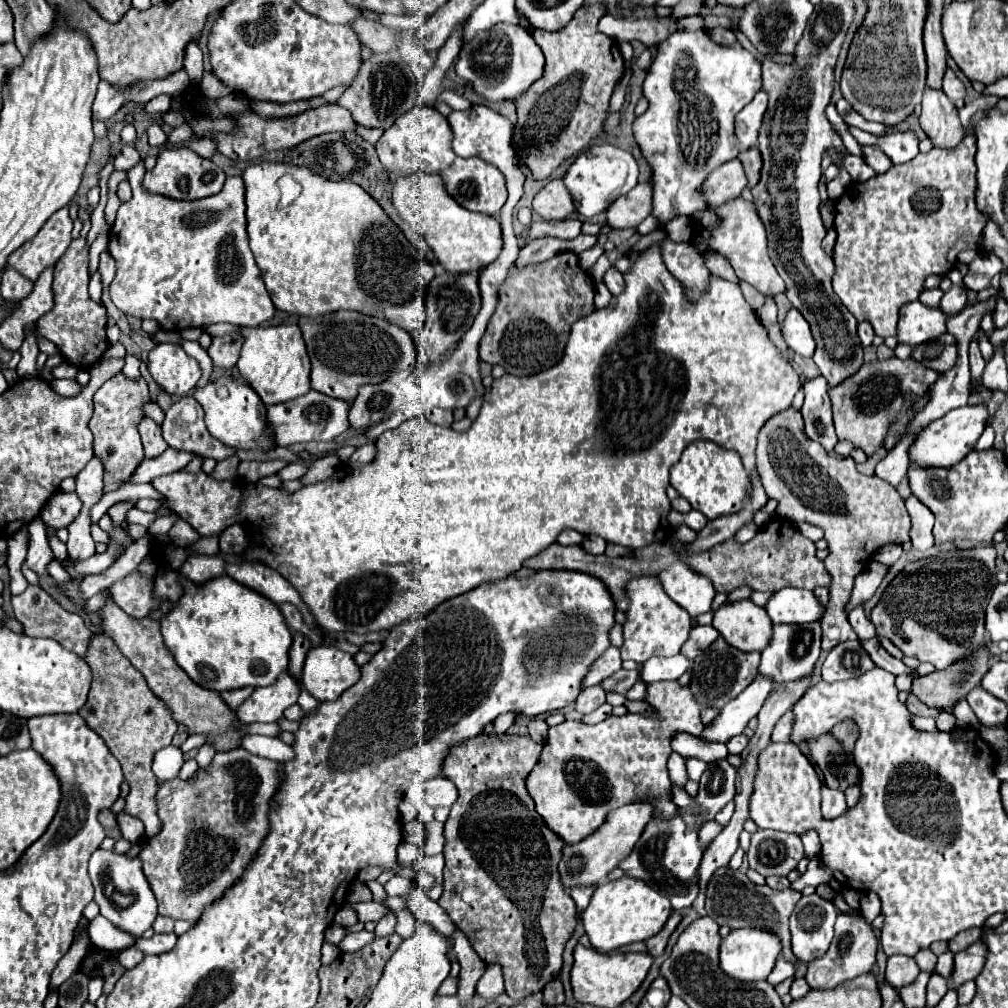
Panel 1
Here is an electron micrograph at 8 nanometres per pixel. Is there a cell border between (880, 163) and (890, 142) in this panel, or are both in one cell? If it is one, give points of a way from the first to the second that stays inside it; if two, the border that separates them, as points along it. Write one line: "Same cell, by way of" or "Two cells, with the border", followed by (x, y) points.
Two cells, with the border (862, 146), (873, 146), (874, 148), (876, 148), (876, 150), (881, 150), (887, 157), (889, 157), (889, 159), (894, 164)

